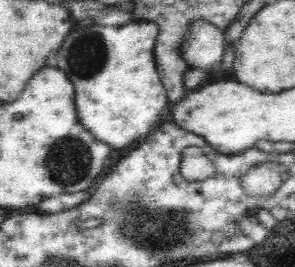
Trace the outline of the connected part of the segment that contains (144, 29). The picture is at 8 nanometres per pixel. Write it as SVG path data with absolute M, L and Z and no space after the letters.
M148 20L121 26L76 25L52 60L75 87L76 114L82 126L114 149L135 145L148 138L162 111L169 106L154 61L158 32L157 23Z

